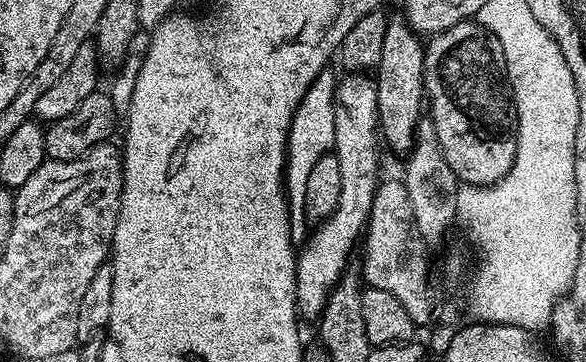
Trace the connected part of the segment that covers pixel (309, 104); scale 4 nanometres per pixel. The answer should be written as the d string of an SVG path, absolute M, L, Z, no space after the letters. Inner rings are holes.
M325 68L319 73L292 117L285 166L286 198L289 200L290 221L295 218L297 203L301 203L301 208L306 209L307 182L312 168L319 162L320 157L330 154L336 146L334 97L339 81L332 71L330 68Z

